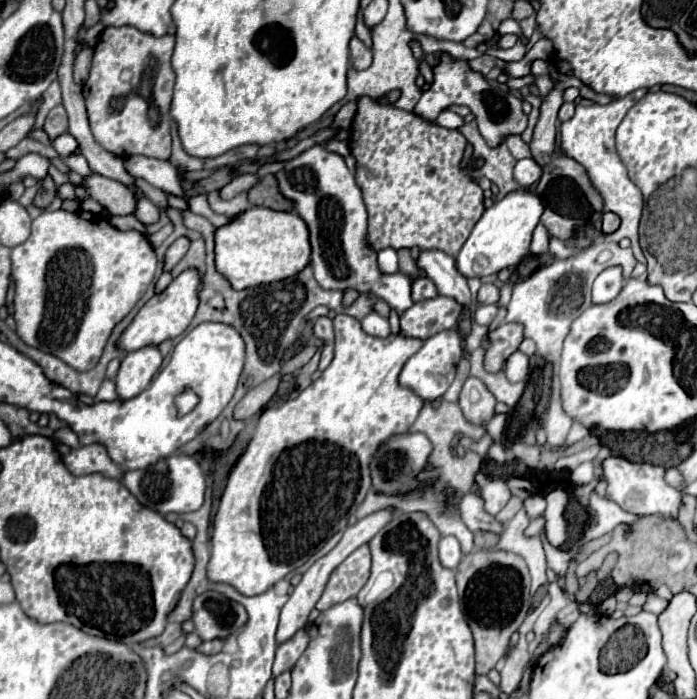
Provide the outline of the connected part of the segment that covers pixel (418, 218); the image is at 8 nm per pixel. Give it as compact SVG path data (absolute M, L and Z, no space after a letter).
M361 97L357 101L357 113L349 129L349 149L357 159L355 179L363 191L369 213L367 243L375 253L387 247L395 251L413 247L419 247L421 251L439 249L453 257L455 253L459 253L463 241L467 241L467 233L471 233L485 211L483 189L471 177L471 171L479 169L479 165L483 165L483 159L475 159L465 167L461 165L467 149L467 139L459 131L439 127L415 113L401 111L393 105L379 105L369 97Z

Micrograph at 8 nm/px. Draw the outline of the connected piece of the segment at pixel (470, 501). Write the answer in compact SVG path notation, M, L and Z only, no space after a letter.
M467 493L459 497L459 517L471 531L501 533L503 529L501 523L483 509L483 497L479 493Z

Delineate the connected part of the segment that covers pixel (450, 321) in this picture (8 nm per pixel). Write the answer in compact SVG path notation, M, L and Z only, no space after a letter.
M435 297L415 303L401 315L401 333L425 341L439 331L453 329L461 311L463 307L451 297Z

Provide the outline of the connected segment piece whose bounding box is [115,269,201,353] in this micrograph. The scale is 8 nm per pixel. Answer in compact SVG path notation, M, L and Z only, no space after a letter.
M187 269L183 271L177 279L171 281L171 285L159 293L159 295L153 295L141 309L139 313L135 315L135 319L129 323L129 327L121 333L121 337L117 339L117 347L123 351L123 353L131 353L131 351L137 351L137 349L143 349L143 347L157 347L159 343L167 341L167 339L175 339L179 337L191 323L195 311L197 311L197 305L199 305L199 283L201 283L201 277L195 269Z

